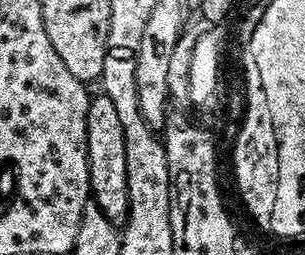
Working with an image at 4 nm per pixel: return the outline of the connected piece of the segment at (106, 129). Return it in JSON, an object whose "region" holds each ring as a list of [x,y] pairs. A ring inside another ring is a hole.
{"region":[[[93,95],[86,118],[85,145],[88,149],[88,186],[91,199],[106,214],[110,223],[123,225],[128,218],[128,182],[126,180],[126,146],[122,122],[118,122],[118,110],[110,98]]]}

